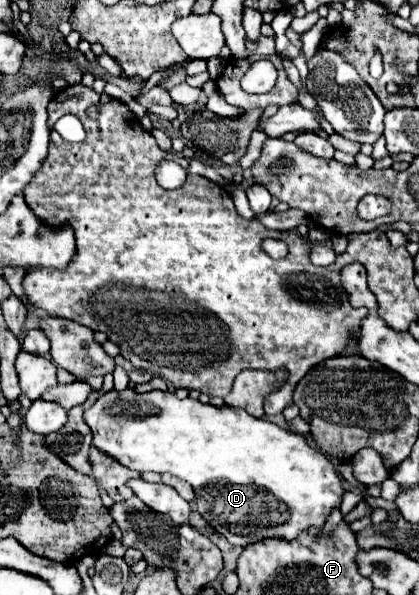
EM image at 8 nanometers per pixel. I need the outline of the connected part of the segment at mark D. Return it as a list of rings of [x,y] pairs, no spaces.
[[[126,388],[122,392],[112,390],[102,394],[92,408],[86,410],[86,424],[94,432],[94,446],[120,460],[120,464],[128,466],[130,470],[158,474],[170,472],[190,482],[196,492],[198,512],[202,518],[238,548],[246,548],[268,538],[290,542],[308,528],[322,528],[332,510],[340,508],[346,492],[330,458],[312,448],[304,436],[284,430],[268,420],[254,418],[240,408],[214,408],[192,398],[178,400],[170,390],[138,394]]]

